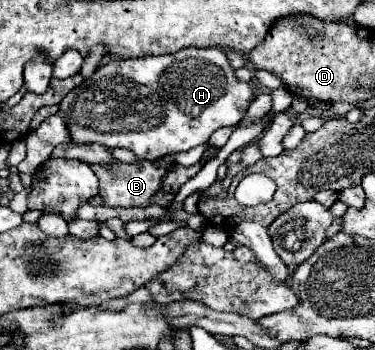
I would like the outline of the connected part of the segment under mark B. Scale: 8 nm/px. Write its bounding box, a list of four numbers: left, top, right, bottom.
[92,159,174,209]

